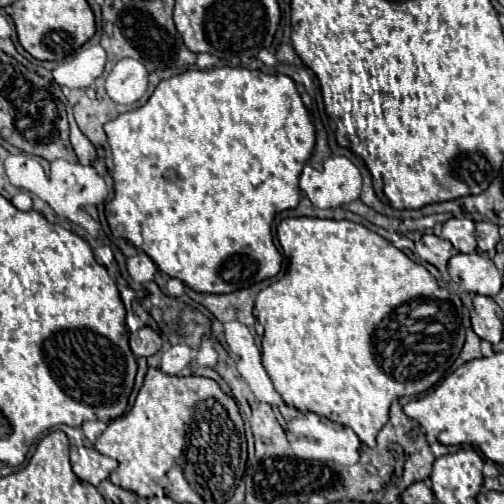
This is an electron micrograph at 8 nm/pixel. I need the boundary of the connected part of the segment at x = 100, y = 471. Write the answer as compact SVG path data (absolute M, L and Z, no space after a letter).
M86 446L76 448L76 454L72 448L70 462L72 462L74 474L80 480L90 482L92 486L98 486L102 480L106 480L110 476L110 472L118 466L118 462L114 458L108 458L100 452L96 452L94 448L86 448Z

